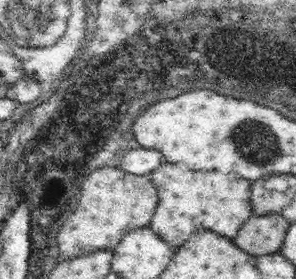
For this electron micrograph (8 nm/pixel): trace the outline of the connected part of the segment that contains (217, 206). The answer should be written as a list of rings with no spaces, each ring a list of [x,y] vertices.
[[[161,165],[151,175],[157,189],[157,209],[151,219],[155,235],[169,245],[183,245],[189,235],[201,229],[211,229],[223,237],[235,237],[251,215],[249,207],[249,183],[239,175],[221,173],[193,173],[181,165]]]

